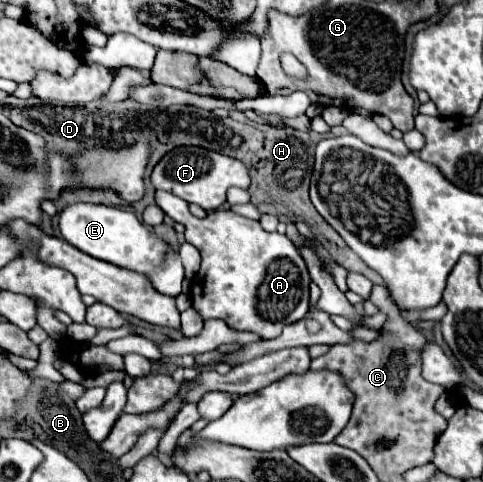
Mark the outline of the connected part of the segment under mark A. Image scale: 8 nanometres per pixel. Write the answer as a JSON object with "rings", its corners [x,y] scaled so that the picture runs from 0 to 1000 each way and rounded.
{"rings":[[[323,396],[323,421],[348,450],[381,467],[385,500],[410,512],[418,529],[418,554],[393,591],[393,620],[422,662],[464,662],[468,670],[476,670],[476,678],[493,687],[526,687],[542,703],[559,703],[576,699],[576,691],[584,691],[592,674],[634,658],[642,641],[642,571],[613,508],[592,488],[555,483],[538,471],[534,459],[489,446],[472,434],[435,438],[422,454],[410,454],[385,434],[385,417],[344,396]]]}

